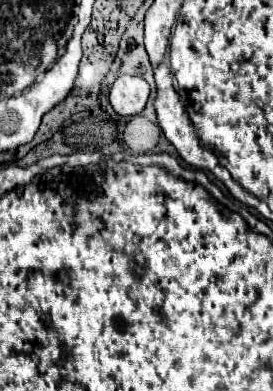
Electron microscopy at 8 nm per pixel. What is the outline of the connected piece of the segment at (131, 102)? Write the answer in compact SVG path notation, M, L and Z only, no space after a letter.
M119 75L109 89L109 103L115 109L115 113L131 117L145 109L149 93L151 93L149 83L143 77Z

